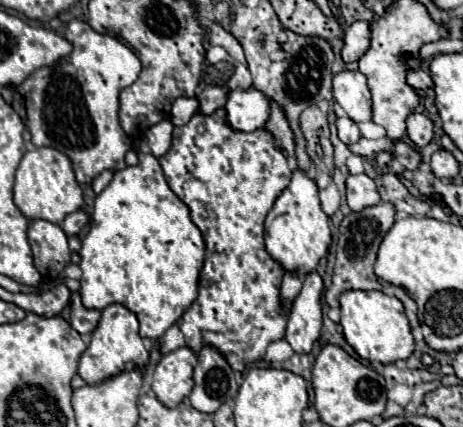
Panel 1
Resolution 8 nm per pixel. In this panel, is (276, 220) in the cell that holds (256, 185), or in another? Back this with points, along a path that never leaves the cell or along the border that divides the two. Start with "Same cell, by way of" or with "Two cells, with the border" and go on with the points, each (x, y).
Two cells, with the border (285, 272), (282, 266), (266, 250), (264, 224), (268, 212), (274, 206), (274, 202), (285, 190), (285, 187), (288, 187), (292, 173)

